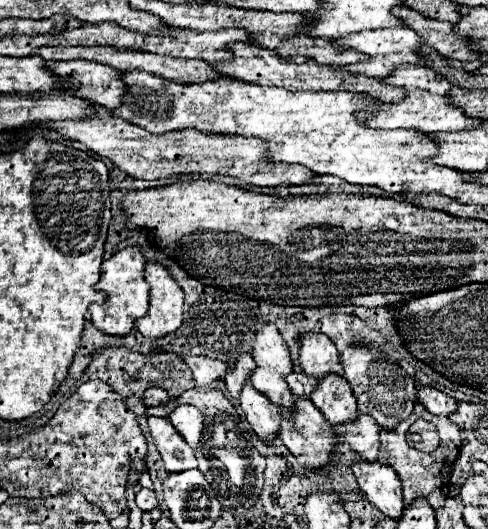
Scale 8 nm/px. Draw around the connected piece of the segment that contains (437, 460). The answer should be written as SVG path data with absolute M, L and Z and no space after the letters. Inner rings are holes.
M416 402L416 408L412 412L412 416L404 422L400 422L394 432L380 432L380 440L382 440L382 446L380 446L380 456L378 456L378 462L380 464L386 464L386 466L392 466L396 470L396 474L400 476L402 484L404 484L404 502L410 506L416 498L426 498L428 504L434 508L434 510L440 510L444 508L444 502L448 498L448 490L450 490L450 472L452 472L452 466L458 458L458 452L460 452L460 430L456 424L452 424L446 416L432 416L430 412L424 412L424 408L420 408L420 402ZM418 418L422 420L428 420L432 424L436 424L438 428L438 434L440 434L440 446L436 452L430 452L430 454L424 454L424 452L418 452L414 448L408 446L404 434L408 432L410 424L414 424Z

